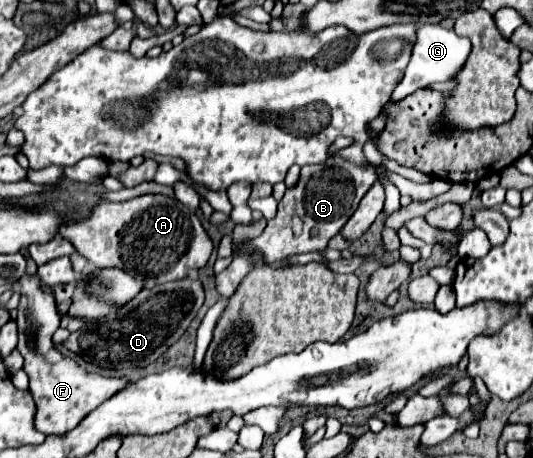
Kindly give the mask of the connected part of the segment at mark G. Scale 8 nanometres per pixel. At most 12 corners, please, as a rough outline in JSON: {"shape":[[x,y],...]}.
{"shape":[[419,25],[405,77],[391,99],[455,79],[471,41]]}

